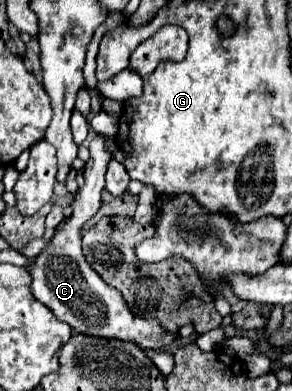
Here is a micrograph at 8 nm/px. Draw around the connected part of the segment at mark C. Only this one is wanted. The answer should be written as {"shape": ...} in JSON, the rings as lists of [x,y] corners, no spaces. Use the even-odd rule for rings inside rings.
{"shape":[[[99,136],[89,144],[91,158],[85,164],[85,184],[77,190],[75,200],[71,204],[71,214],[63,220],[63,224],[55,230],[53,238],[45,244],[45,248],[35,256],[33,264],[27,268],[33,282],[31,282],[31,294],[43,302],[55,316],[69,324],[71,330],[87,334],[87,336],[101,336],[101,338],[117,338],[117,340],[129,340],[141,348],[157,350],[161,346],[167,346],[175,340],[173,334],[167,334],[157,320],[143,320],[129,312],[123,296],[107,286],[101,276],[87,264],[83,252],[81,252],[81,230],[87,224],[89,218],[93,218],[101,206],[101,192],[105,188],[105,172],[107,164],[111,160],[111,154],[107,150],[107,142],[113,142],[105,136]]]}

